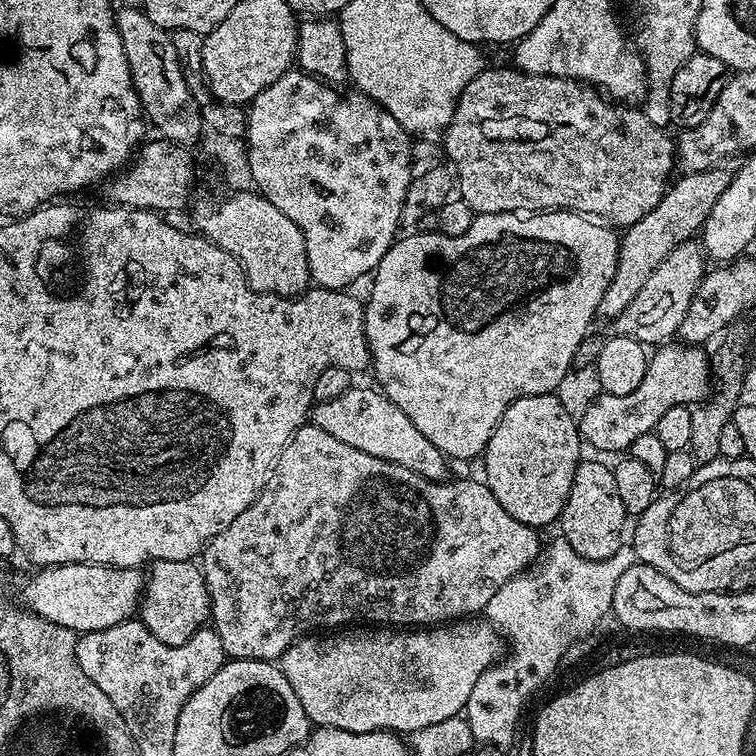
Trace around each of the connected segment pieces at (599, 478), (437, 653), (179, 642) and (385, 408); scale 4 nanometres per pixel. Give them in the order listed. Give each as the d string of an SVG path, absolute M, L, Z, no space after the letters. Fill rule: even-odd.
M581 459L574 470L570 494L560 512L559 535L575 552L582 554L582 558L601 560L620 548L626 536L624 520L626 521L626 513L622 497L618 494L618 485L614 482L612 468L600 460Z
M464 618L459 622L448 622L443 626L416 626L411 630L401 630L396 626L360 626L357 632L340 630L335 634L304 634L293 639L292 645L280 655L278 667L281 674L290 682L294 694L298 694L298 702L302 702L302 710L306 710L309 721L321 728L334 730L350 730L351 732L395 732L411 734L426 726L434 726L434 722L446 722L446 718L461 715L467 709L470 690L474 690L474 682L482 678L486 669L493 667L500 656L500 651L506 648L505 641L499 632L487 619Z
M153 560L146 572L138 618L166 646L182 646L210 620L208 587L204 570L192 560Z
M353 386L346 390L346 394L338 394L338 398L319 401L310 413L311 423L316 424L318 430L326 430L330 438L338 438L338 442L362 450L362 454L406 466L406 470L414 470L414 474L422 474L427 480L443 481L449 475L449 457L438 450L438 446L434 446L434 442L430 442L430 438L426 438L422 430L402 414L402 410L398 410L389 396L372 388Z

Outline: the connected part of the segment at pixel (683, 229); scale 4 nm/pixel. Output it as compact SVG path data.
M719 166L681 175L682 178L677 181L675 179L668 186L654 210L623 231L614 278L611 279L610 286L606 288L597 308L599 317L604 316L606 320L615 319L634 300L634 295L638 294L643 283L670 250L688 239L693 239L703 229L715 202L729 188L732 172L726 169L727 167Z

